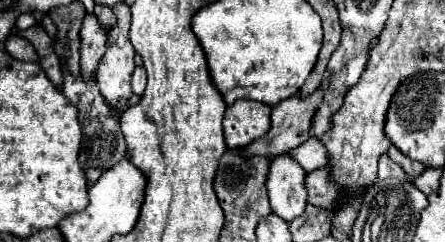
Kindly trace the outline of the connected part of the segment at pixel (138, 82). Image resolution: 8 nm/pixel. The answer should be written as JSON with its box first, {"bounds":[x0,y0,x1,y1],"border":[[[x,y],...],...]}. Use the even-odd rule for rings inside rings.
{"bounds":[131,67,147,95],"border":[[[135,67],[135,71],[133,71],[133,79],[131,79],[133,93],[135,93],[135,95],[143,95],[143,91],[145,91],[145,83],[147,83],[145,69],[143,69],[143,67]]]}

